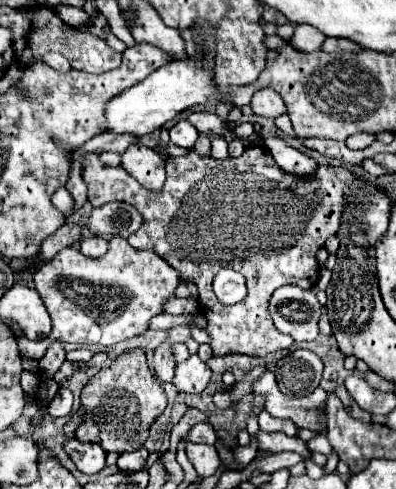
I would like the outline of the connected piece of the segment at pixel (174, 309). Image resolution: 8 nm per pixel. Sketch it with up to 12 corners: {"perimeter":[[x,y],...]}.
{"perimeter":[[169,299],[163,313],[187,315],[197,311],[197,301]]}

